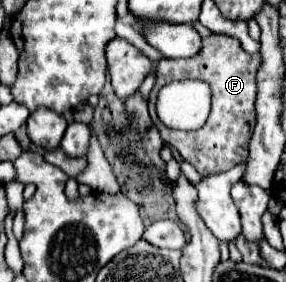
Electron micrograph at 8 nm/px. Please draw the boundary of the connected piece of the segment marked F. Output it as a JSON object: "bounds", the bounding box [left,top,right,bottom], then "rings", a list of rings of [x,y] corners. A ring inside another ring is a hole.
{"bounds":[149,35,261,175],"rings":[[[209,35],[203,39],[203,49],[199,51],[199,57],[191,59],[161,59],[155,65],[157,71],[157,83],[149,95],[149,113],[155,121],[157,129],[161,131],[161,137],[167,145],[179,151],[183,159],[187,159],[201,175],[215,173],[215,171],[228,171],[234,166],[243,163],[248,157],[248,143],[252,136],[253,125],[257,123],[255,113],[255,101],[257,101],[257,71],[261,67],[261,55],[249,55],[241,49],[239,41],[233,37],[223,35]],[[181,79],[201,79],[211,85],[213,91],[213,107],[211,115],[199,131],[177,131],[165,127],[157,113],[155,113],[155,99],[161,87],[165,87],[171,81]]]}

